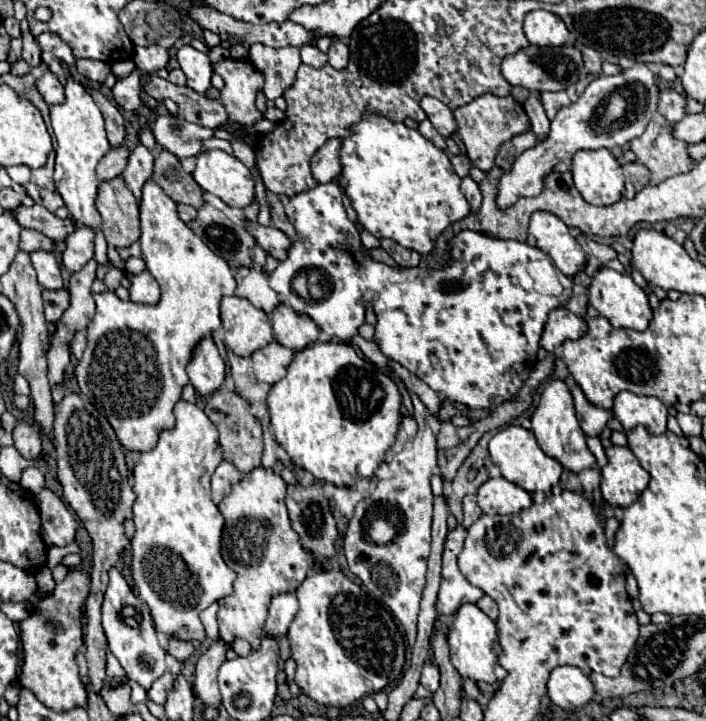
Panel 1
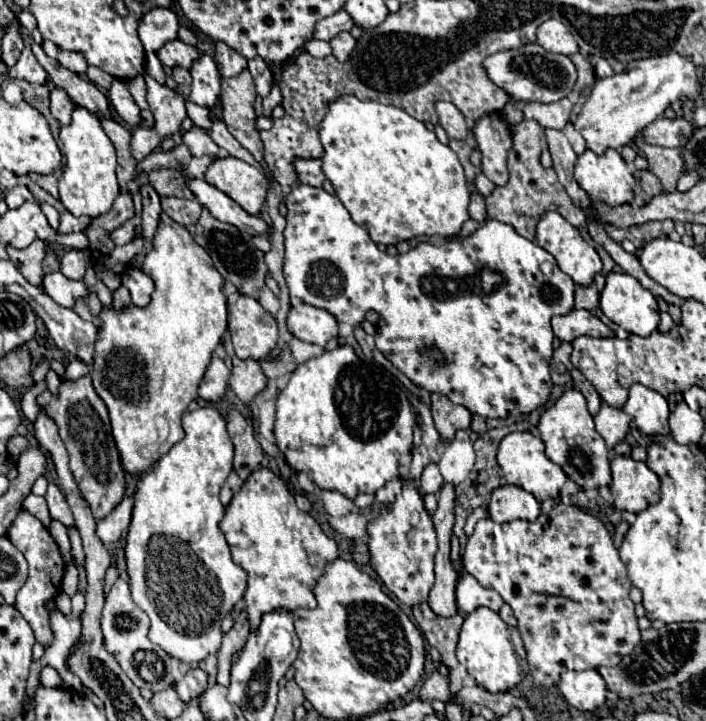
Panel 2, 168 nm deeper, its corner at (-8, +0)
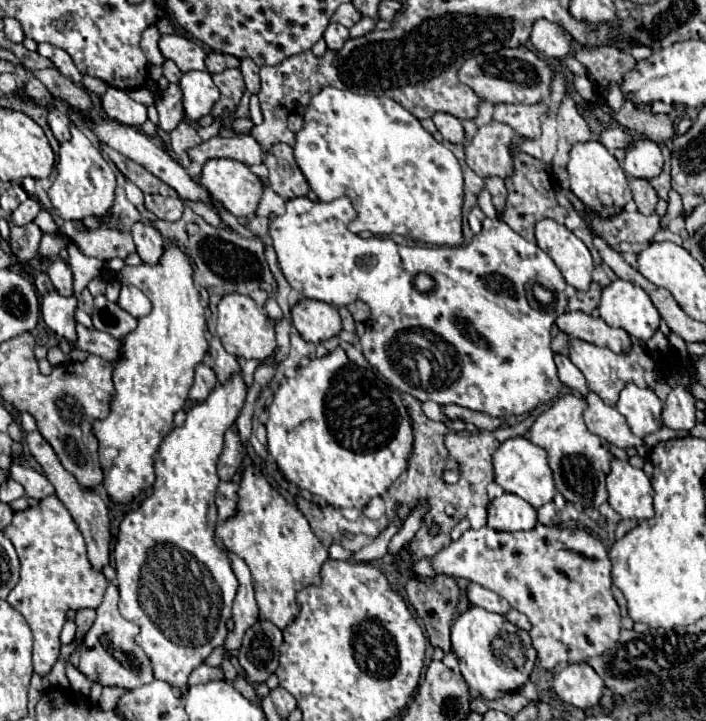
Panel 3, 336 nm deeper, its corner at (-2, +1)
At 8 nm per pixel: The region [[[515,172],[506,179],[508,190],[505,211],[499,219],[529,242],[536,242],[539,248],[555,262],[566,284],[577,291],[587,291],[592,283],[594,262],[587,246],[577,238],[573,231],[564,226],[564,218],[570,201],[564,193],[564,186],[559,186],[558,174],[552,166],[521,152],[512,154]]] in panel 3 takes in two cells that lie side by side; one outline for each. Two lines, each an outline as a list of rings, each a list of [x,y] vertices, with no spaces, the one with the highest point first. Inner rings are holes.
[[[521,152],[512,154],[515,172],[506,179],[505,186],[508,190],[505,211],[499,219],[517,232],[519,236],[529,242],[535,242],[535,225],[544,219],[556,220],[558,224],[564,224],[564,218],[570,201],[564,193],[564,186],[559,186],[558,174],[554,173],[552,166]]]
[[[544,219],[535,225],[534,239],[539,248],[555,262],[566,284],[577,291],[590,289],[593,258],[573,231],[556,220]]]

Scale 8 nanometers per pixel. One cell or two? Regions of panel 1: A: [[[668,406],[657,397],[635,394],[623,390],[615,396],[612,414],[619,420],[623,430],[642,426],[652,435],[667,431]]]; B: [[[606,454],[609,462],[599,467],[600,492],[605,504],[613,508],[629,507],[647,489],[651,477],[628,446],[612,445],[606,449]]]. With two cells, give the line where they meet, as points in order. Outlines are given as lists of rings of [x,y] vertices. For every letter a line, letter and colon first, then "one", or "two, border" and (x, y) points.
A: one
B: one

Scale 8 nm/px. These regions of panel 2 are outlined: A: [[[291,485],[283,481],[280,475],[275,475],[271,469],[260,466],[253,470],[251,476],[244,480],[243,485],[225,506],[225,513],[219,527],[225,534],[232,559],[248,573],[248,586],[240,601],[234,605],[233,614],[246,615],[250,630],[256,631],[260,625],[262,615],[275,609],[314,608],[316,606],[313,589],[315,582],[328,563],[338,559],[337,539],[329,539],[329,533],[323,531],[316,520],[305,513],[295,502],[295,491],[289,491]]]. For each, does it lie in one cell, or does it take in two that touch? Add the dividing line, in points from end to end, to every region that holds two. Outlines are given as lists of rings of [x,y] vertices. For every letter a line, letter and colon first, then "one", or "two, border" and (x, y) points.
A: one

